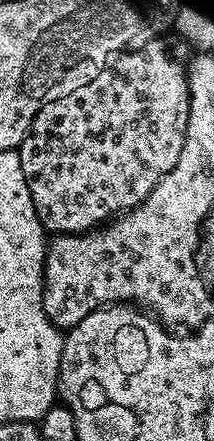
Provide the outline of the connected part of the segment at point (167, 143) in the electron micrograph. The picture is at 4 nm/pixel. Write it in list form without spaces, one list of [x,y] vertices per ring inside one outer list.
[[[160,36],[149,40],[141,48],[118,55],[96,78],[89,80],[89,84],[85,84],[85,88],[77,88],[77,92],[69,92],[69,96],[61,96],[61,100],[53,100],[37,112],[31,125],[31,131],[25,136],[18,151],[21,172],[25,172],[25,184],[29,184],[29,196],[33,196],[33,208],[48,235],[82,234],[96,229],[100,224],[106,223],[120,214],[126,214],[133,207],[140,206],[149,196],[149,192],[153,192],[155,185],[177,164],[177,160],[181,156],[181,148],[185,148],[191,97],[187,83],[189,50],[182,41],[174,41],[170,42],[167,36]]]

